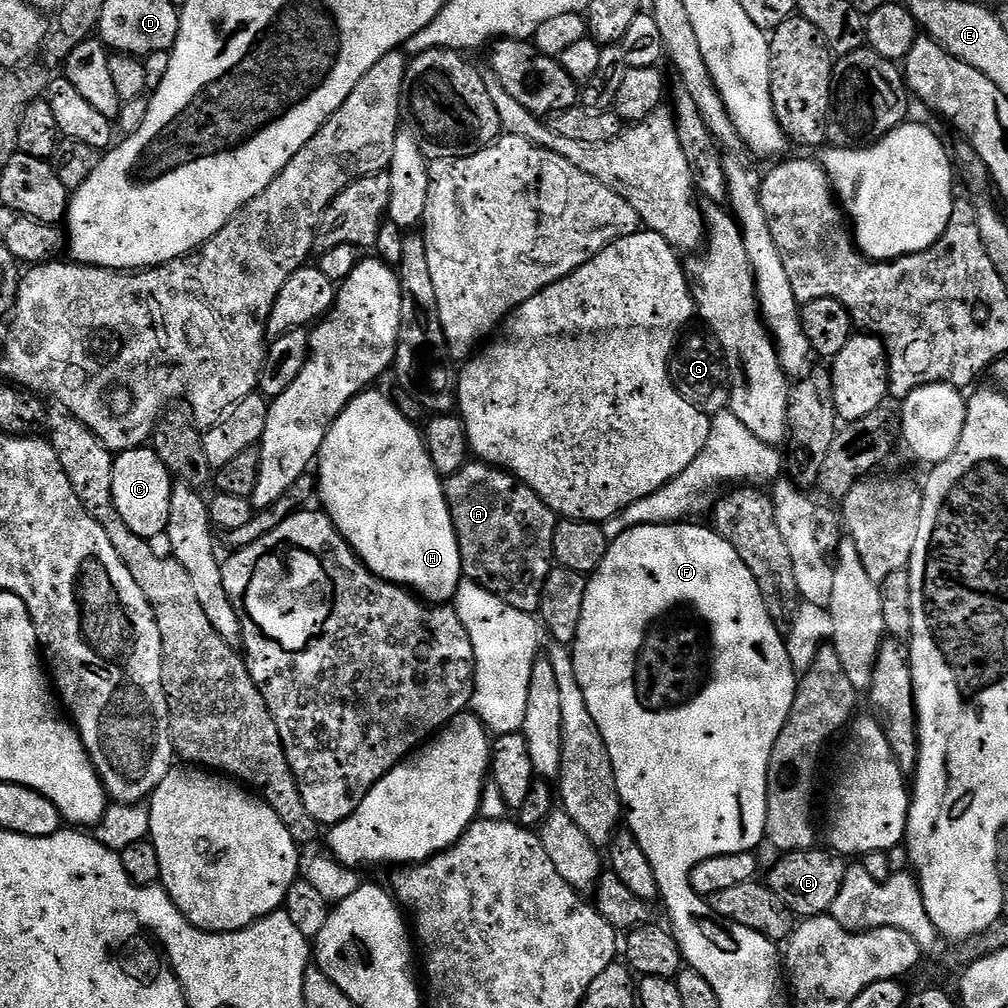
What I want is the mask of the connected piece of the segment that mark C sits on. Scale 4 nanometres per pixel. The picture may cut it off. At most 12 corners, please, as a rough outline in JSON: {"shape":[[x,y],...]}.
{"shape":[[150,446],[114,459],[114,506],[144,540],[167,532],[174,477]]}

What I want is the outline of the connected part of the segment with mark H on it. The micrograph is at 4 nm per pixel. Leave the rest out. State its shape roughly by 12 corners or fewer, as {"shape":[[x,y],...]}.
{"shape":[[365,390],[318,500],[374,575],[440,606],[462,579],[426,440]]}

